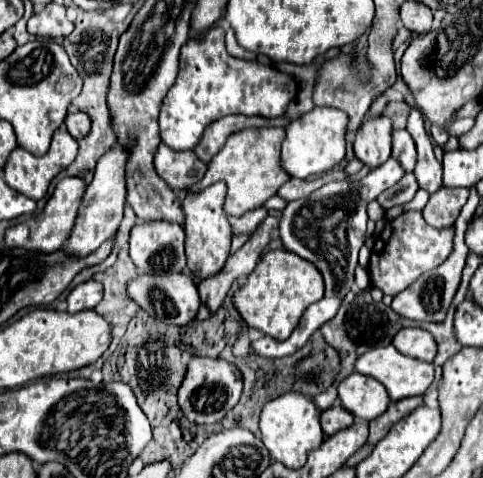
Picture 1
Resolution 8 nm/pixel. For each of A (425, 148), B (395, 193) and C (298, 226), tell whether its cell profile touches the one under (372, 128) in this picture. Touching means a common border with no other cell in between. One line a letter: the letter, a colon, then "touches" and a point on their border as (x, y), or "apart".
A: apart
B: apart
C: touches (381, 163)

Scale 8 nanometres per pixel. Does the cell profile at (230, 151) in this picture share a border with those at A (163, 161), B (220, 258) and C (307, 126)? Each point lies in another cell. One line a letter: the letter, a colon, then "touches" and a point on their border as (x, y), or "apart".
A: touches (198, 180)
B: touches (212, 184)
C: touches (279, 156)

